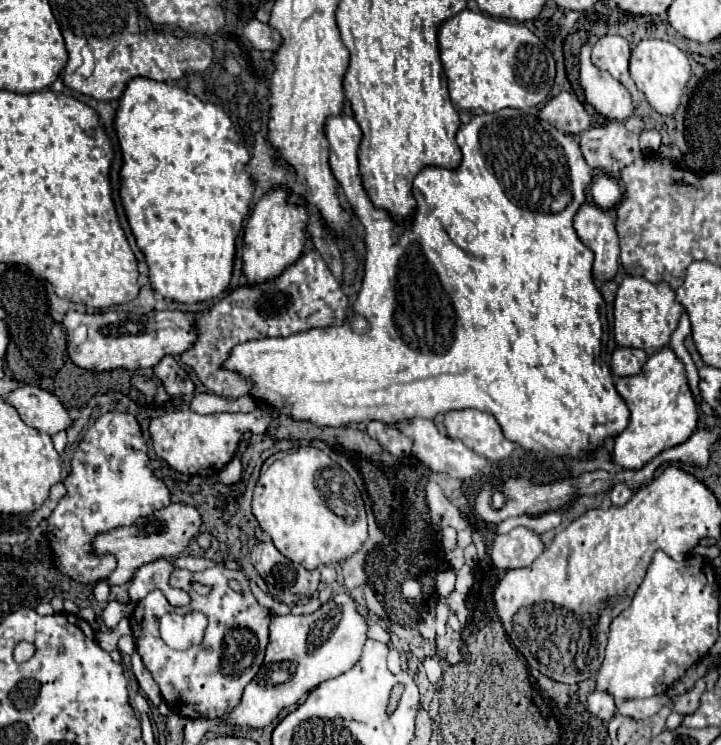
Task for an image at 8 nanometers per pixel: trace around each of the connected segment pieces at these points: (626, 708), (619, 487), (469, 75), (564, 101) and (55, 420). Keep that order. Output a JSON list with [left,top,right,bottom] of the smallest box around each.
[[617,696,667,720],[609,484,633,506],[439,10,555,112],[539,92,591,134],[5,384,73,436]]

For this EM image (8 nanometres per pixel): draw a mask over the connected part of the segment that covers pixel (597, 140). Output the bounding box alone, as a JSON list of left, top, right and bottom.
[581,122,641,178]

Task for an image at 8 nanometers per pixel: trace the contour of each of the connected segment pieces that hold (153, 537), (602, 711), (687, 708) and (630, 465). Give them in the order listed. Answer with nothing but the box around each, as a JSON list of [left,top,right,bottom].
[[93,502,201,586],[589,692,615,722],[673,680,705,716],[611,346,699,470]]

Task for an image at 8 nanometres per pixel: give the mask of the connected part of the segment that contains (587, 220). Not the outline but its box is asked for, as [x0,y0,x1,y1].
[573,204,619,282]

